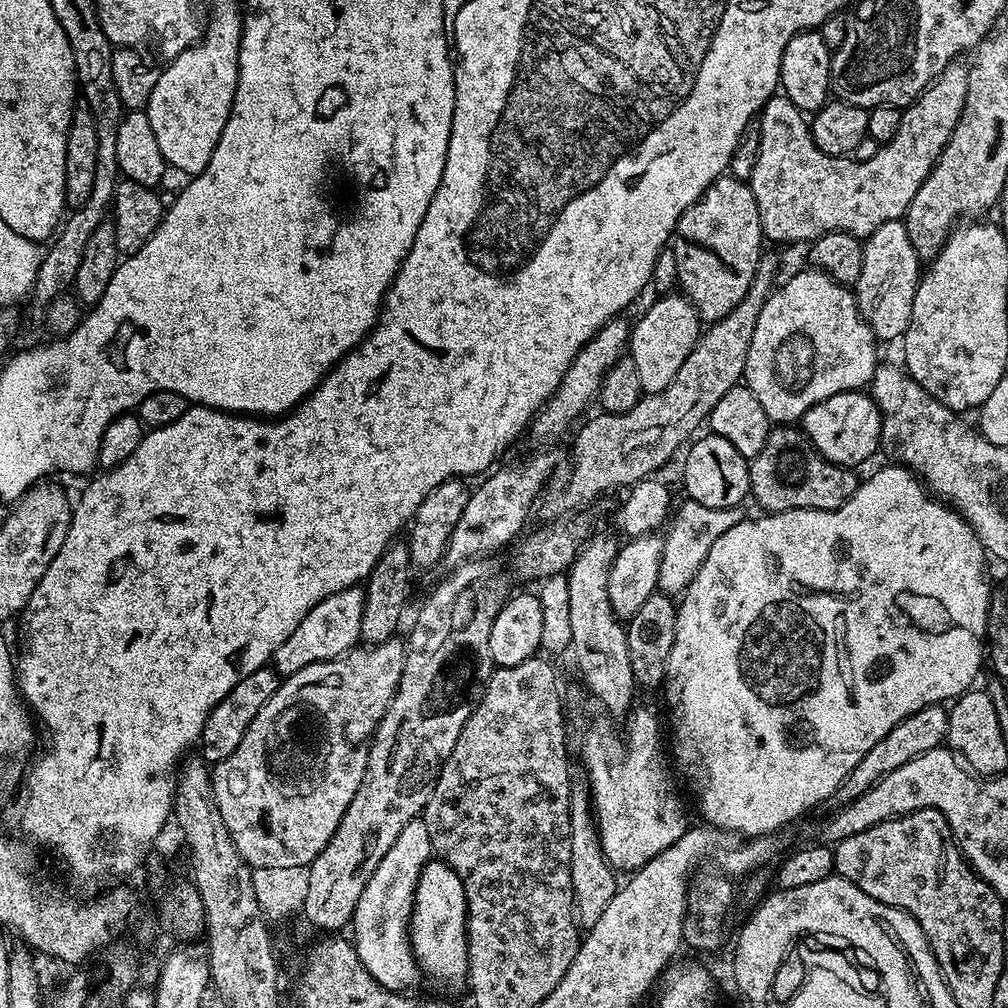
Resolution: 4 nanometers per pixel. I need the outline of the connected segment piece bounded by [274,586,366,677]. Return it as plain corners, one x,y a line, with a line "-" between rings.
357,586
330,594
330,598
318,602
318,606
314,606
314,610
310,610
310,614
306,614
306,618
298,622
294,634
290,634
290,638
286,638
282,646
278,646
274,657
275,671
281,677
292,676
306,666
344,656
357,647
361,643
365,595
365,589

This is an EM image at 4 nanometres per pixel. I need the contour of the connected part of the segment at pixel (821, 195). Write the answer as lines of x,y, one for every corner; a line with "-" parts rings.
953,63
937,78
934,84
921,92
911,104
902,111
902,122
898,126
898,134
890,138
890,142
879,145
873,156
865,160
852,160
851,155
831,156
826,154
812,137
812,130
805,113
790,102
782,94
771,96
760,110
758,125
761,142
758,146
756,161
750,183
754,202
758,206
760,225
769,241
777,240
780,244
800,244
817,240
822,234
831,232
849,232
851,236
866,238
891,220
899,220
908,211
910,202
914,202
914,194
918,194
918,186
926,182
936,159
942,154
950,134
954,134
954,126
962,114
962,106
966,102
968,89
968,68

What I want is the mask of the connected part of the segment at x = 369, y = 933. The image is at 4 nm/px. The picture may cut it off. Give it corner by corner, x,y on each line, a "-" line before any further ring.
423,818
410,821
398,834
398,842
386,850
386,858
378,862
378,870
366,882
362,898
350,921
350,932
354,937
356,953
362,966
386,990
407,993
422,977
422,969
412,952
410,925
412,903
416,901
416,887
425,864
433,855
430,830
426,830

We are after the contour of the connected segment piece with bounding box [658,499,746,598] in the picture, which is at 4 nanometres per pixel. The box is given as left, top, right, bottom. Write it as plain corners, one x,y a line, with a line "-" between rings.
685,499
683,503
684,505
681,508
679,505
675,509
674,515
667,525
666,533
668,532
668,536
663,537
664,553
658,570
659,591
673,598
683,594
690,586
690,582
694,582
698,570
702,570
702,562
706,562
706,554
710,554
710,546
714,546
714,542
718,542
718,538
722,538
722,534
726,534
726,530
730,530
730,526
738,526
738,522
745,519
746,516
746,512
743,512
745,509
740,506
735,508
715,508
714,506
702,506
702,502
694,502
690,499

